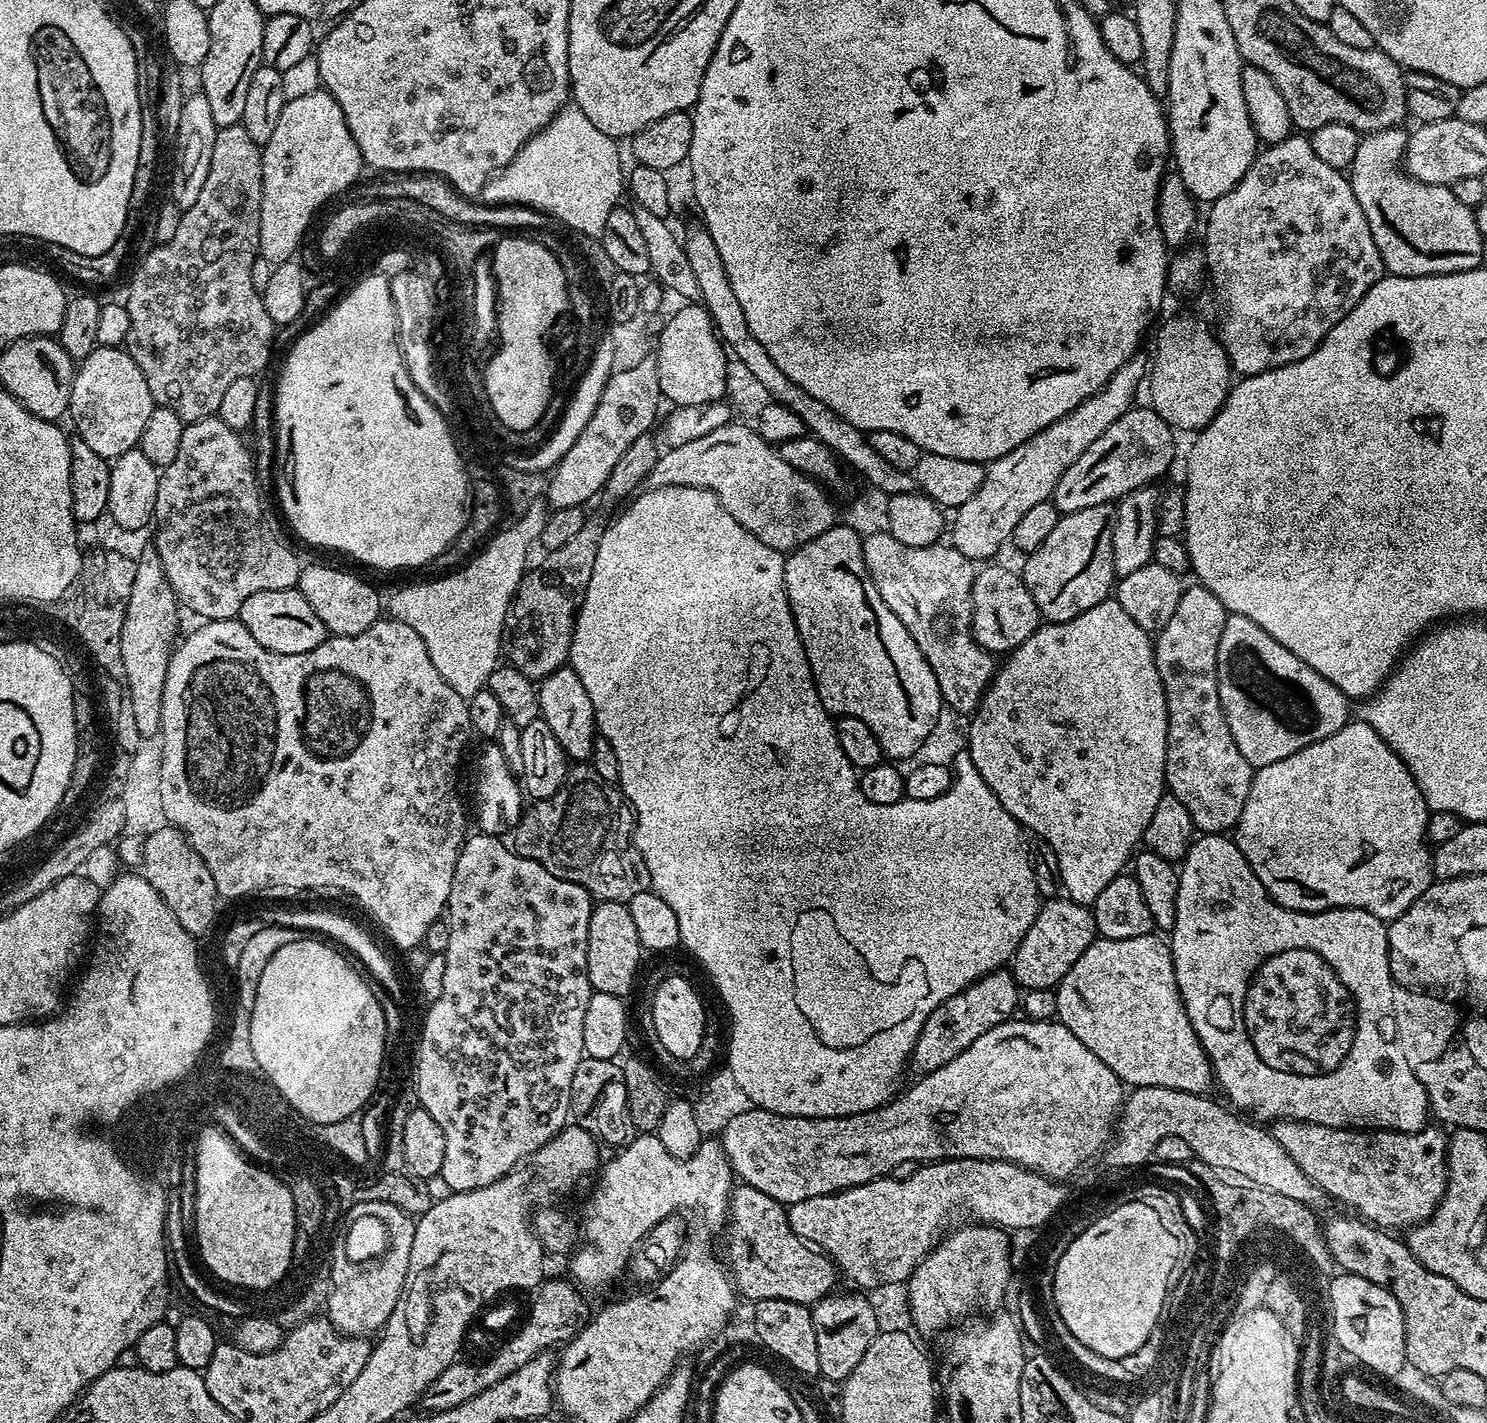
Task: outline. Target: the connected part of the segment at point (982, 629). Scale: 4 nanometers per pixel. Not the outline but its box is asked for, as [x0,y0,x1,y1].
[972,562,1042,654]

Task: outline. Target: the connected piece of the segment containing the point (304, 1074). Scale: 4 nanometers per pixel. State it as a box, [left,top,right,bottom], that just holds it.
[250,938,386,1120]

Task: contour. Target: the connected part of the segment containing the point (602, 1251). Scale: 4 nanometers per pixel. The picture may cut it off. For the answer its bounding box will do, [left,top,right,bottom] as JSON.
[570,1134,734,1289]

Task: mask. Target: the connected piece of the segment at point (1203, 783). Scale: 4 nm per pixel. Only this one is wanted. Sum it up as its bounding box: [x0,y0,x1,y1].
[1154,582,1254,834]

